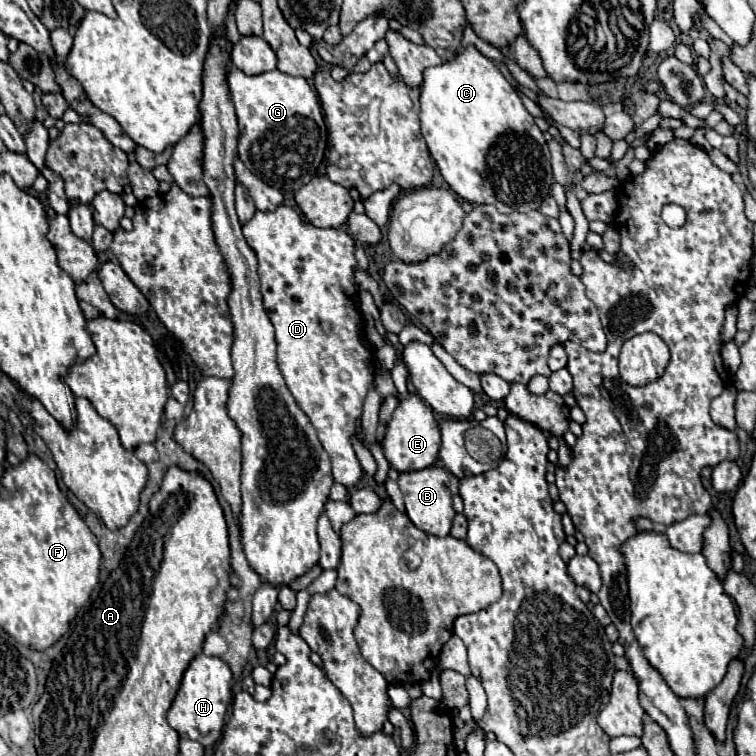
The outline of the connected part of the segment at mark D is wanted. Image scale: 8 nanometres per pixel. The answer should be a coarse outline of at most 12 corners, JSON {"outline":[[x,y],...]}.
{"outline":[[286,205],[242,233],[280,373],[352,487],[372,379],[354,239]]}

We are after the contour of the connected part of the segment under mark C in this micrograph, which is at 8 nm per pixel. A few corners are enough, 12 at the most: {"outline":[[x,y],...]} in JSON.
{"outline":[[474,47],[424,71],[420,125],[444,181],[538,209],[550,151]]}

